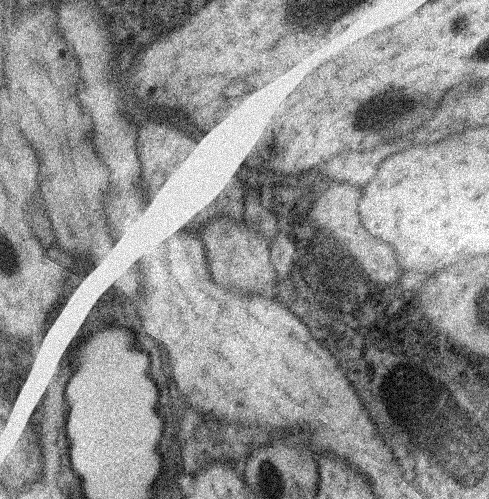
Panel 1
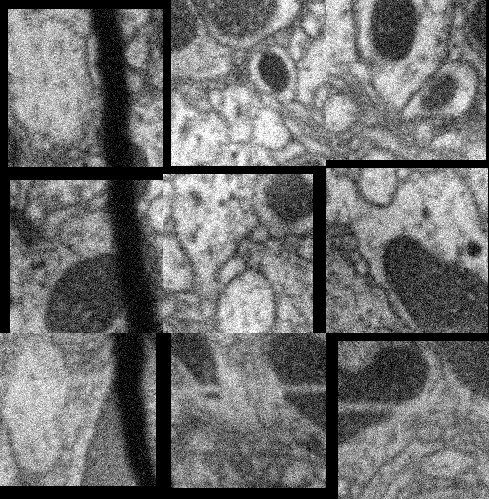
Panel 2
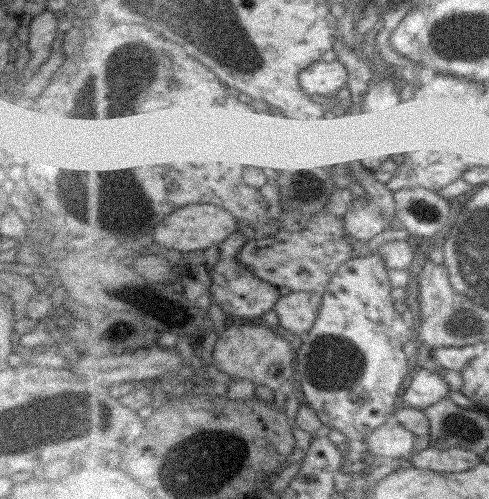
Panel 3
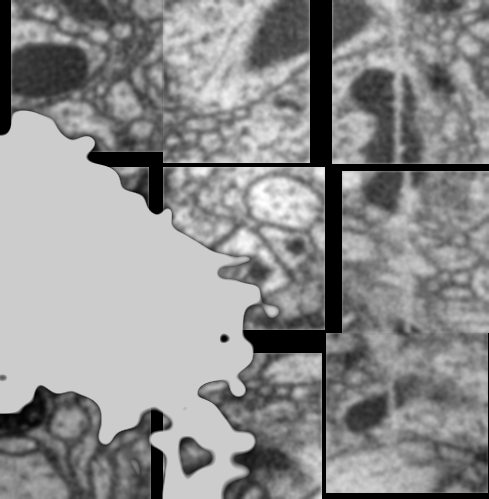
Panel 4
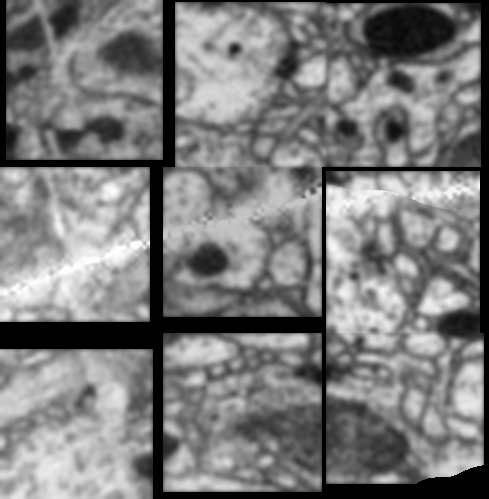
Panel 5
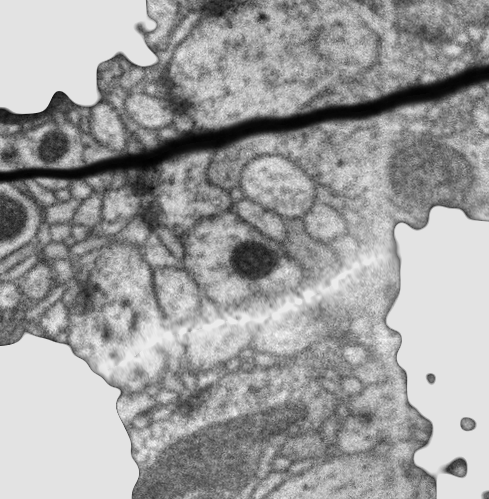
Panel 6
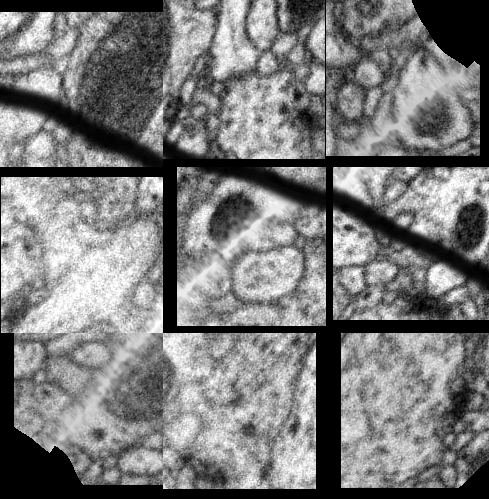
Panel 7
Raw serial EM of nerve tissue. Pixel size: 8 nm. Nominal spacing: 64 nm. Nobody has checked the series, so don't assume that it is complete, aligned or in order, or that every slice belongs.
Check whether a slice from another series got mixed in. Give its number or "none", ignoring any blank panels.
1

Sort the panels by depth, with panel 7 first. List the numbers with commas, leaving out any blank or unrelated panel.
7, 6, 5, 4, 3, 2

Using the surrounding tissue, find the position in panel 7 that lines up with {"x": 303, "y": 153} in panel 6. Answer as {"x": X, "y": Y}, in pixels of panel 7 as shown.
{"x": 268, "y": 316}

